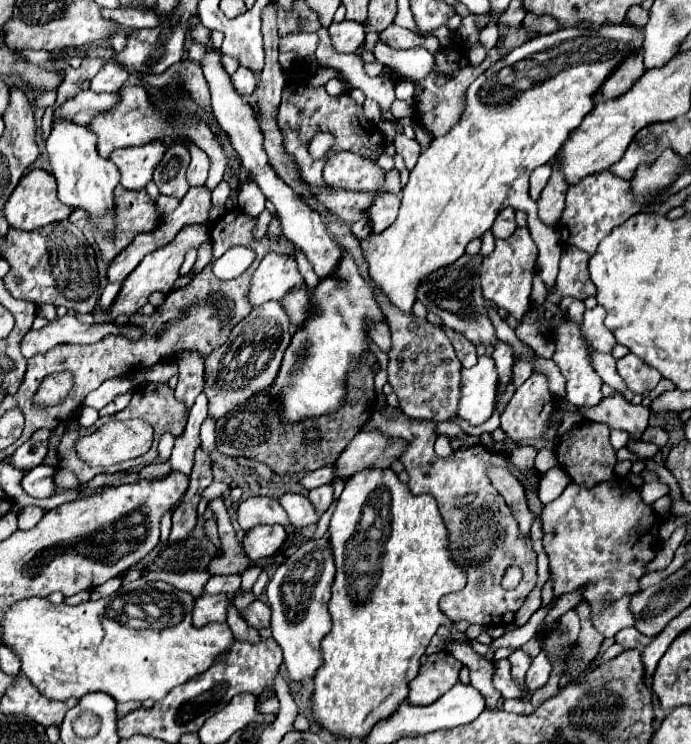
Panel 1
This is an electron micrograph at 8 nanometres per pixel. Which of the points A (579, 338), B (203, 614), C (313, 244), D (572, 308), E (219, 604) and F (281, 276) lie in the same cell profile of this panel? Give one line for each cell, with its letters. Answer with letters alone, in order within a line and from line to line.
A
B E
C
D
F

